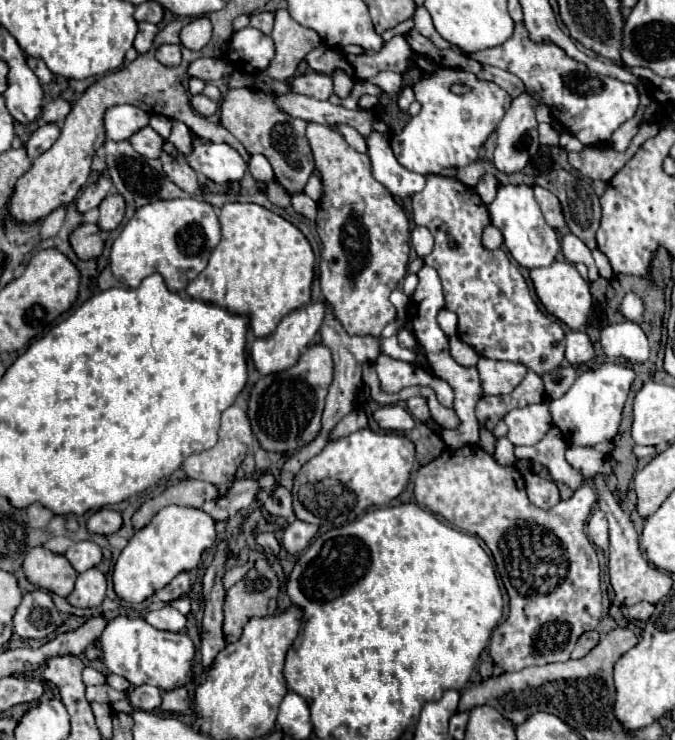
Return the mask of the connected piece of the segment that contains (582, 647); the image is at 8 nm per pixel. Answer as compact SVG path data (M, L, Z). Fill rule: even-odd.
M587 631L587 633L583 633L583 635L579 637L579 641L577 641L575 651L571 653L571 659L581 659L581 657L585 657L597 643L599 643L599 633L597 633L597 631Z

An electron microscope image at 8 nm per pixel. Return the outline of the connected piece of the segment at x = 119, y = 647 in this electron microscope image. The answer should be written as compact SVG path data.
M119 615L111 619L99 637L99 647L103 651L101 663L111 673L123 675L131 685L149 683L159 689L173 689L191 681L191 661L195 655L193 641L183 633L159 631L143 617Z

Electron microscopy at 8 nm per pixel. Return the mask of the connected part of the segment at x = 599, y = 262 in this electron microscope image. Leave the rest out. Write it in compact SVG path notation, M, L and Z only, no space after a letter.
M599 249L593 251L593 259L595 259L595 265L597 265L597 269L599 269L599 275L601 275L603 279L611 279L611 277L613 277L613 269L611 269L609 259L607 259Z

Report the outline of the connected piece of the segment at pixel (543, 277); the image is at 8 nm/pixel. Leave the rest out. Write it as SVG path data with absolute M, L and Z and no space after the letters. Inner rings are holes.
M553 261L549 267L537 267L531 271L531 281L535 285L535 291L545 305L549 313L553 313L557 319L567 323L571 329L581 329L591 313L593 297L589 293L589 281L585 281L575 265L567 261Z

